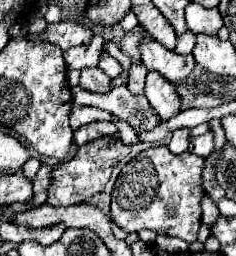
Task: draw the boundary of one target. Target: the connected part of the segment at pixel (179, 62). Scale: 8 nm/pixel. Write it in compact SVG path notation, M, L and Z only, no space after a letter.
M147 33L147 39L143 39L139 49L141 49L141 61L145 63L145 67L159 71L171 83L185 79L185 75L189 75L191 69L195 67L193 55L177 55L175 51L169 51L163 45L159 45L149 33Z

